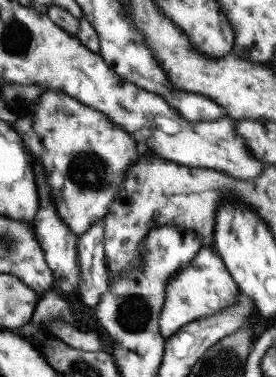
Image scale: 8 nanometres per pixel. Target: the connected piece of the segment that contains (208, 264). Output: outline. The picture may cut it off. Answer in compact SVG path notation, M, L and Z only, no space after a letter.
M212 246L201 247L188 266L181 268L164 285L164 305L158 316L160 336L164 340L170 338L181 326L204 317L212 317L222 309L232 307L236 295L238 295L236 284Z

